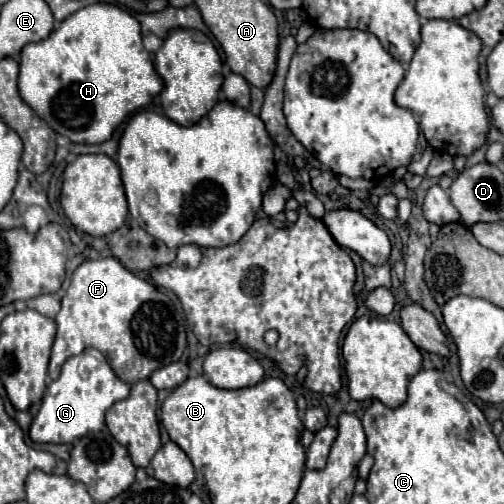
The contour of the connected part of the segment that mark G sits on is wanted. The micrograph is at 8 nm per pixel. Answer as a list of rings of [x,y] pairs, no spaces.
[[[87,348],[79,356],[71,356],[63,364],[59,378],[47,386],[29,436],[36,443],[69,444],[75,438],[83,438],[83,434],[99,432],[105,426],[105,412],[115,402],[127,398],[129,390],[131,386],[115,376],[105,356],[95,348]]]

